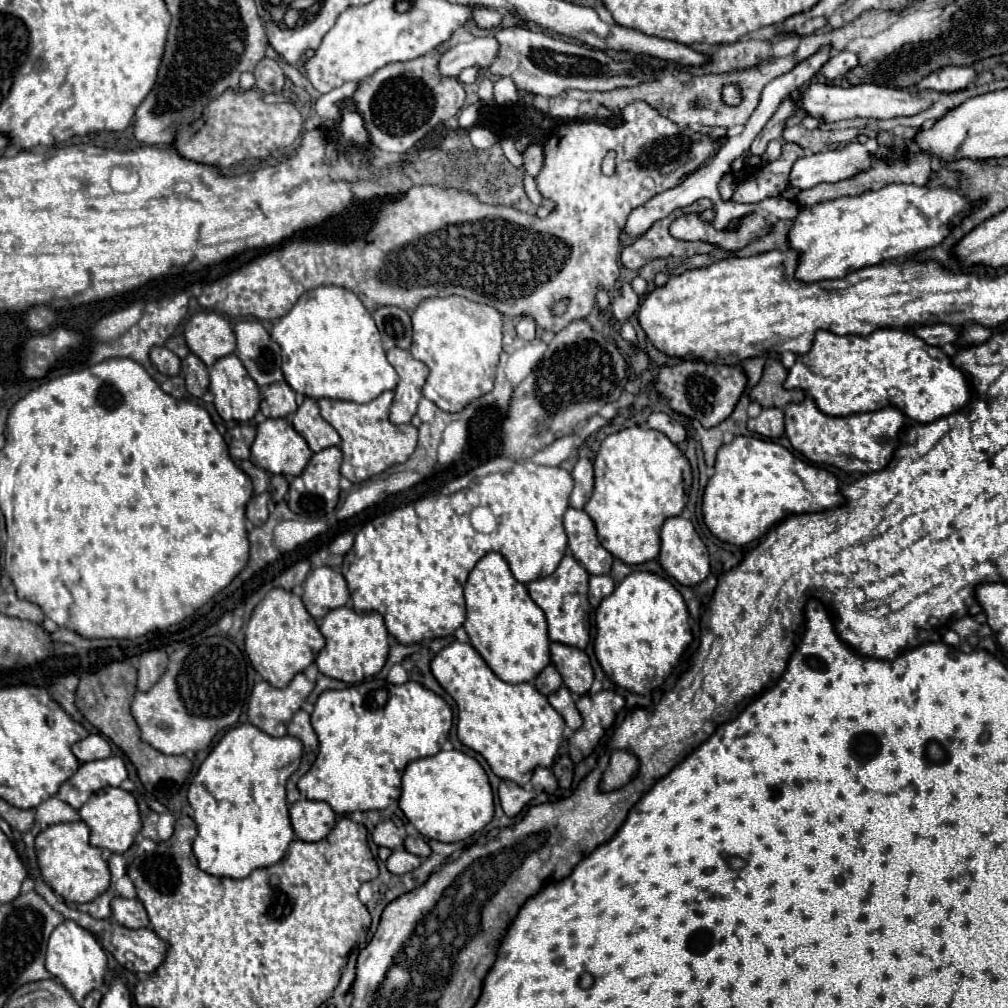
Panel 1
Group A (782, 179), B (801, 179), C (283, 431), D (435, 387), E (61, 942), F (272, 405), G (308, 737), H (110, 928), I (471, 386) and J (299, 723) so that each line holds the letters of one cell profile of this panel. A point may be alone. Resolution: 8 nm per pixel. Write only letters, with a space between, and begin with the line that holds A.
A
B
C
D I
E
F
G J
H

